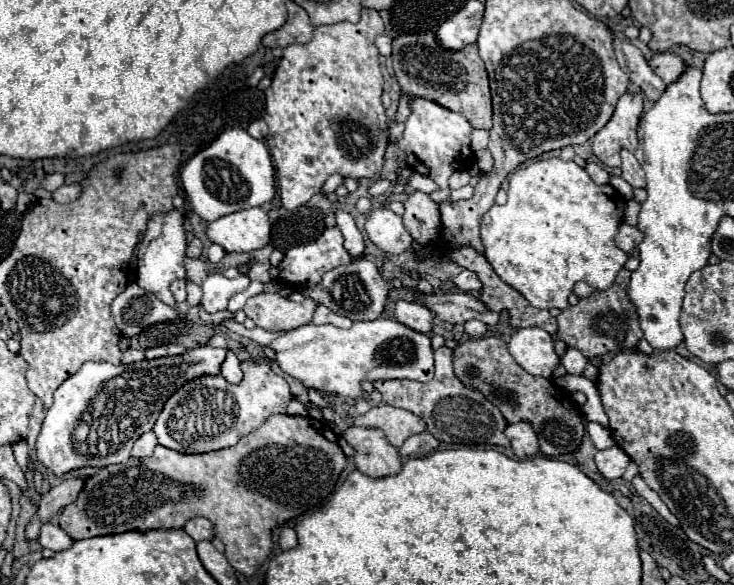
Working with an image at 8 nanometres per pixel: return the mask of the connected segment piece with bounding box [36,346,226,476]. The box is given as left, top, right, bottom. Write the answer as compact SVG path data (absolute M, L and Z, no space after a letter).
M192 348L182 356L172 358L156 358L142 360L136 364L108 364L108 362L86 362L74 376L64 380L54 392L54 404L48 408L46 418L42 422L42 430L36 440L36 462L42 464L56 476L64 476L70 470L78 470L84 466L110 466L120 464L130 458L132 444L148 430L152 430L164 402L188 380L194 380L202 374L220 374L220 364L224 362L224 348Z

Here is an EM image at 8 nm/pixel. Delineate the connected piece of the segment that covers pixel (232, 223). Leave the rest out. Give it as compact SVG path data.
M250 208L210 222L206 234L226 252L248 254L270 242L270 222L262 208Z

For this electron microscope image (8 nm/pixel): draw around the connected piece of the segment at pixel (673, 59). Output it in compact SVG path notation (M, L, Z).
M656 52L650 60L650 68L666 82L672 84L674 80L678 80L678 76L682 76L682 72L688 68L688 64L672 54L672 52Z

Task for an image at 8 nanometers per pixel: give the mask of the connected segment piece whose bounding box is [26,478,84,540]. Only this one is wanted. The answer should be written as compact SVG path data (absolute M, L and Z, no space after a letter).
M68 478L62 484L54 486L50 492L42 494L40 508L32 516L32 520L26 526L26 538L28 540L38 540L40 536L40 526L46 524L54 514L58 514L64 506L72 504L78 496L78 492L84 486L84 478Z

